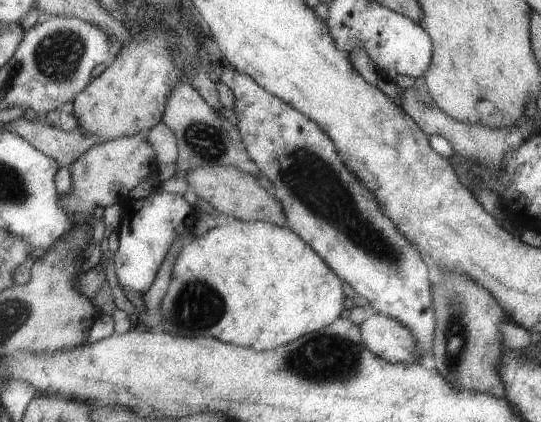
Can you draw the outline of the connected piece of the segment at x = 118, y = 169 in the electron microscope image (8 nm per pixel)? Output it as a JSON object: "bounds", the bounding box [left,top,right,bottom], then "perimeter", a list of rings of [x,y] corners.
{"bounds":[62,130,158,224],"perimeter":[[[144,130],[132,138],[116,138],[116,140],[100,142],[70,166],[72,194],[62,196],[62,204],[72,212],[78,224],[82,224],[86,216],[92,216],[98,206],[106,208],[122,202],[124,194],[128,196],[138,184],[146,182],[150,176],[156,176],[158,152],[148,140],[148,136],[150,130]]]}

